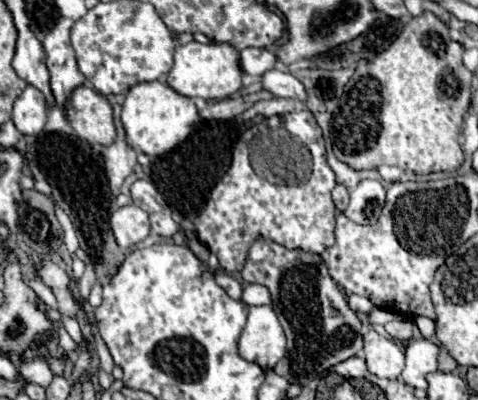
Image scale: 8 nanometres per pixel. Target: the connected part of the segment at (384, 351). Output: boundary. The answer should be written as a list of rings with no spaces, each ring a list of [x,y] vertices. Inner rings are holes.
[[[379,330],[363,334],[363,354],[371,374],[379,378],[399,378],[405,366],[403,350]]]

